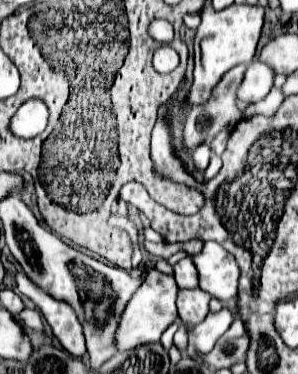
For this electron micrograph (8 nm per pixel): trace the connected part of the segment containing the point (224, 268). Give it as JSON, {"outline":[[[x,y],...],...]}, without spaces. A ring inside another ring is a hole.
{"outline":[[[204,242],[202,250],[192,256],[198,270],[198,286],[220,302],[230,302],[238,294],[240,270],[230,252],[218,242]]]}

